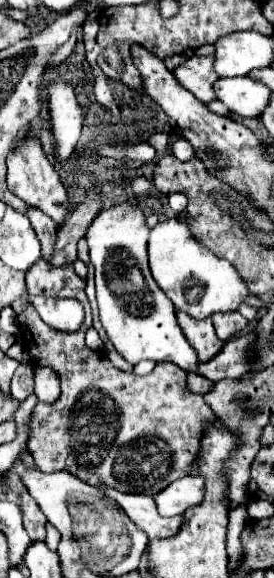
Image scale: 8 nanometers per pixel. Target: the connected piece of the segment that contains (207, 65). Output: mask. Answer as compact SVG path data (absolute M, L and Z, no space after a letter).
M190 56L172 72L180 86L192 92L198 100L210 102L216 98L212 92L212 80L218 80L218 76L212 72L212 56Z

